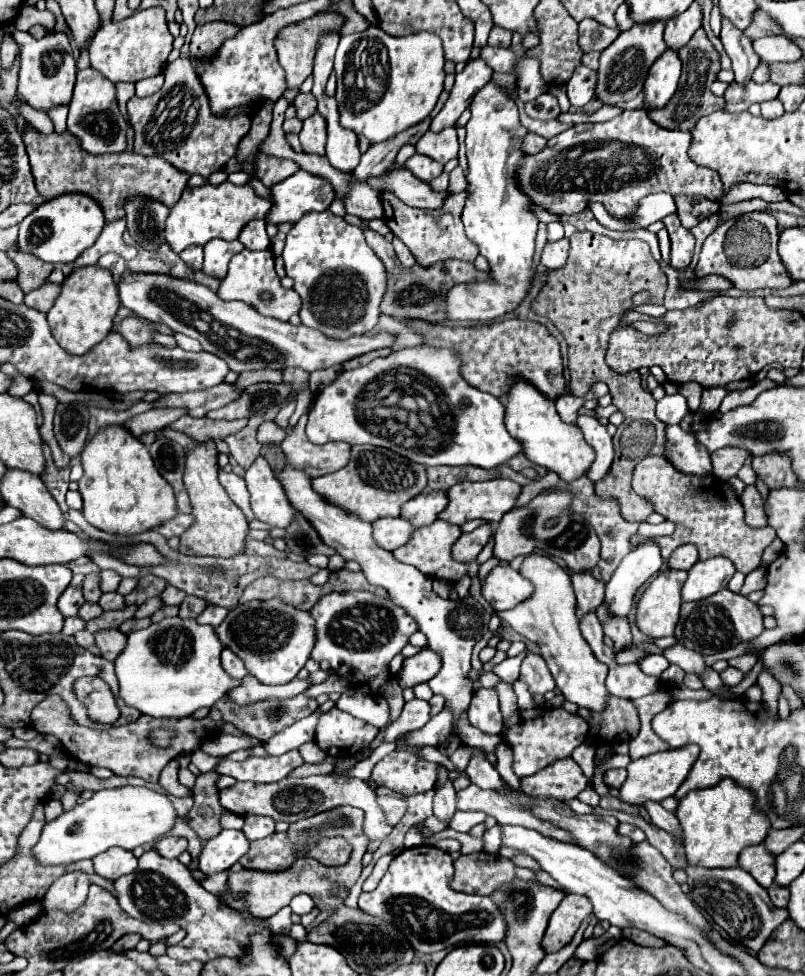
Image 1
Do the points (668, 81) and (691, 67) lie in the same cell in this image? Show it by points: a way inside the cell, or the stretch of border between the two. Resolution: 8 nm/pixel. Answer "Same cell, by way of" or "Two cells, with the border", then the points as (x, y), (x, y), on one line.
Two cells, with the border (647, 110), (661, 109), (664, 105), (668, 104), (668, 101), (677, 91), (682, 70), (682, 62), (678, 52)

